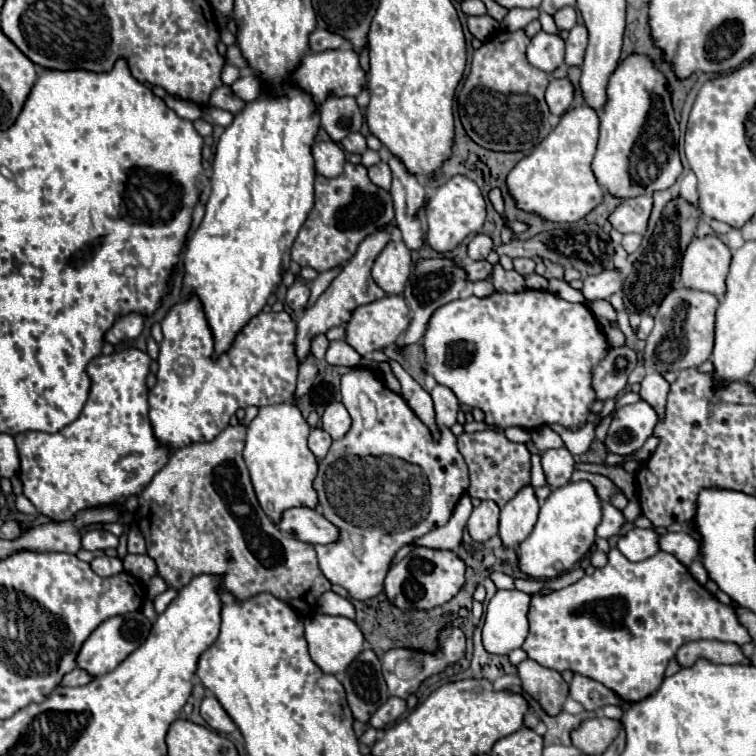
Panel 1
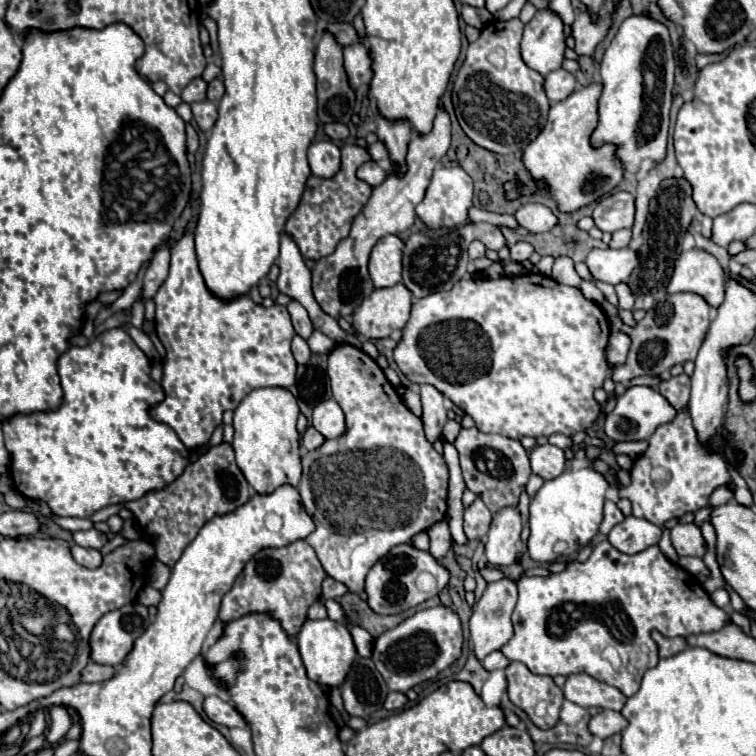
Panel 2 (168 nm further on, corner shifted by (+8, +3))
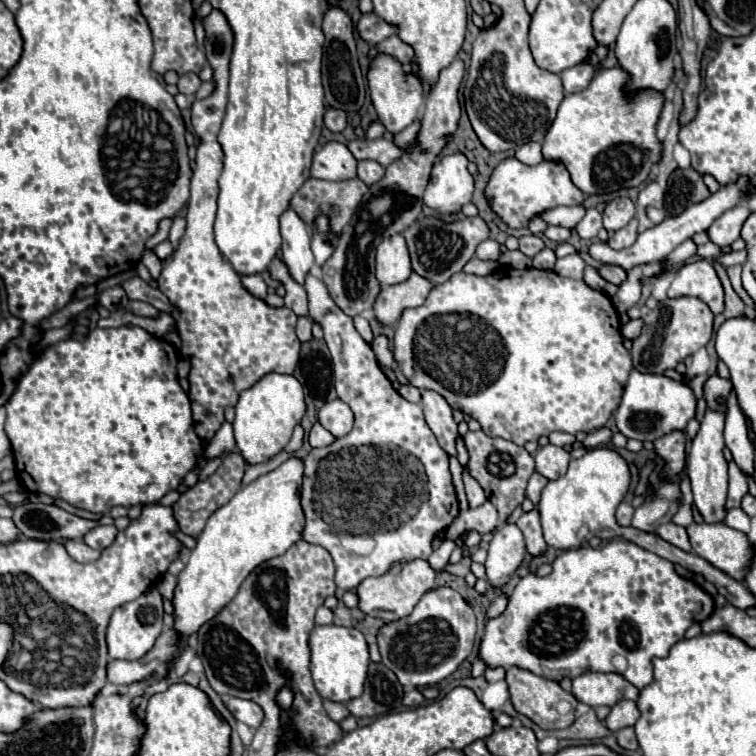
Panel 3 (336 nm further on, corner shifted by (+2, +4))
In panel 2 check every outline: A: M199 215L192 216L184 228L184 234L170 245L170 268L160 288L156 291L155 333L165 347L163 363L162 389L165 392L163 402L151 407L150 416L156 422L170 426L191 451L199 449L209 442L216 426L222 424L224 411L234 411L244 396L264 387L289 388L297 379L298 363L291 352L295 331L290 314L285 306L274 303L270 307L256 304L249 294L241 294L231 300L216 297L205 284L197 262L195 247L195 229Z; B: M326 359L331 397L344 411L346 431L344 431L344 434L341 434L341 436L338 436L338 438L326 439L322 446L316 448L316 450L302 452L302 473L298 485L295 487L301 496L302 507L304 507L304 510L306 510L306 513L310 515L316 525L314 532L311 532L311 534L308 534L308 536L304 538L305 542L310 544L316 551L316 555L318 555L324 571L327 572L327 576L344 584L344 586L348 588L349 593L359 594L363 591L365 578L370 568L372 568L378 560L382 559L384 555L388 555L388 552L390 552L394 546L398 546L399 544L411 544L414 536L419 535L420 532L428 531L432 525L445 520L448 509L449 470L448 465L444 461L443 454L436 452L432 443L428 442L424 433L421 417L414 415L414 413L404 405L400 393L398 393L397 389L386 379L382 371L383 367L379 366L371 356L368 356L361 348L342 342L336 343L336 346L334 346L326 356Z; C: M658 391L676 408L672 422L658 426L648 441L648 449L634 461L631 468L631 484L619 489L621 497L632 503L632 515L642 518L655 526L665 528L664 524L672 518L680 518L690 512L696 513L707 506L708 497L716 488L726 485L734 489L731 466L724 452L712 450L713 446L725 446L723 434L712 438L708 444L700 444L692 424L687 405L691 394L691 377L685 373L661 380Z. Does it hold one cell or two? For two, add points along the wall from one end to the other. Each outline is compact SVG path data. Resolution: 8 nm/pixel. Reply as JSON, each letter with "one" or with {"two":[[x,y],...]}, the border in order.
{"A":"one","B":"one","C":"one"}

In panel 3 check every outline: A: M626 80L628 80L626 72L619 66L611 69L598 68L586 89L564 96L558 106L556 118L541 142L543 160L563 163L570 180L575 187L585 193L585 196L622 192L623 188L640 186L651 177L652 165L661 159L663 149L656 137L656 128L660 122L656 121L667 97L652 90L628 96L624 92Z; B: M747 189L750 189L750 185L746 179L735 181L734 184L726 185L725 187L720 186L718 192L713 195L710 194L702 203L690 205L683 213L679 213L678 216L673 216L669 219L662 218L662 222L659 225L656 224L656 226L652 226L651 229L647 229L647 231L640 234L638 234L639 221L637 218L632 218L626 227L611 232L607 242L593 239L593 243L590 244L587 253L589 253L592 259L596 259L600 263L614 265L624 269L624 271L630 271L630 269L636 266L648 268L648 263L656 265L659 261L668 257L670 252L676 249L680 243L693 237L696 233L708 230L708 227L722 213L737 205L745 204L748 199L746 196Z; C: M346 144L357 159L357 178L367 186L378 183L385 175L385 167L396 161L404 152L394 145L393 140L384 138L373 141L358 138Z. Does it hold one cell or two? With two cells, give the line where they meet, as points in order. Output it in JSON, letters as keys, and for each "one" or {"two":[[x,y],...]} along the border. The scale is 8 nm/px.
{"A":"one","B":{"two":[[639,234],[633,243],[626,248],[613,248],[607,241]]},"C":{"two":[[357,162],[363,159],[373,159],[384,168]]}}

